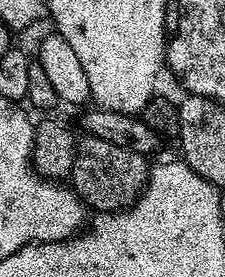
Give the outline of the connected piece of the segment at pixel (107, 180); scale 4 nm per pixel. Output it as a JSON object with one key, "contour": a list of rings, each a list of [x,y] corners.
{"contour":[[[83,135],[74,150],[68,184],[82,203],[93,211],[95,208],[98,214],[121,212],[132,207],[148,186],[151,165],[146,164],[146,160],[147,157],[136,150],[112,146],[112,142],[104,142],[104,138]]]}

